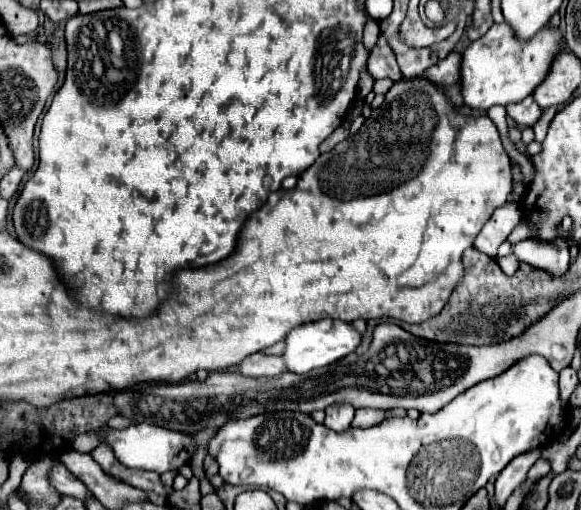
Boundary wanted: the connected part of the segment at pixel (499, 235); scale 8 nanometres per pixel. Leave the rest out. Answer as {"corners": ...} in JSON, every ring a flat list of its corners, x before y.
{"corners":[[507,202,483,226,479,236,475,238,475,248,483,250,483,254,495,256,499,244,507,240,507,236,519,224,519,220,521,220,521,206,515,202]]}

